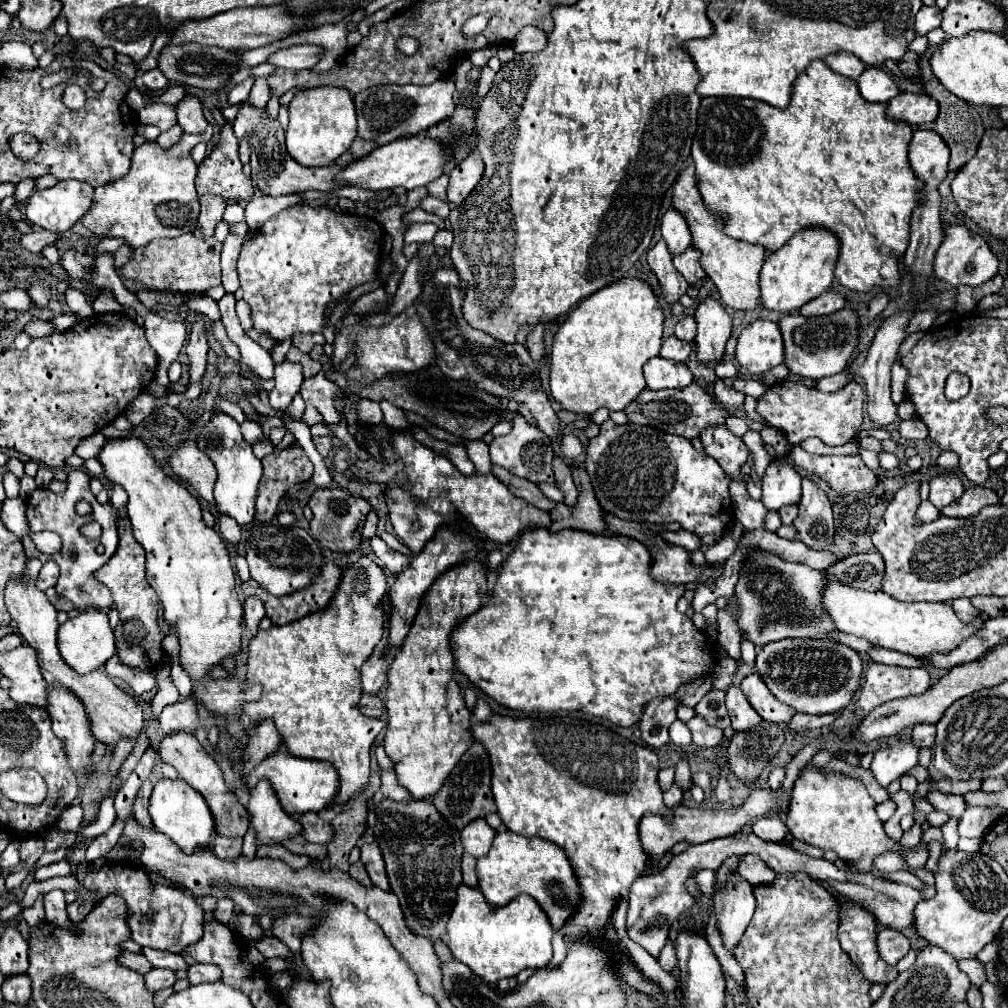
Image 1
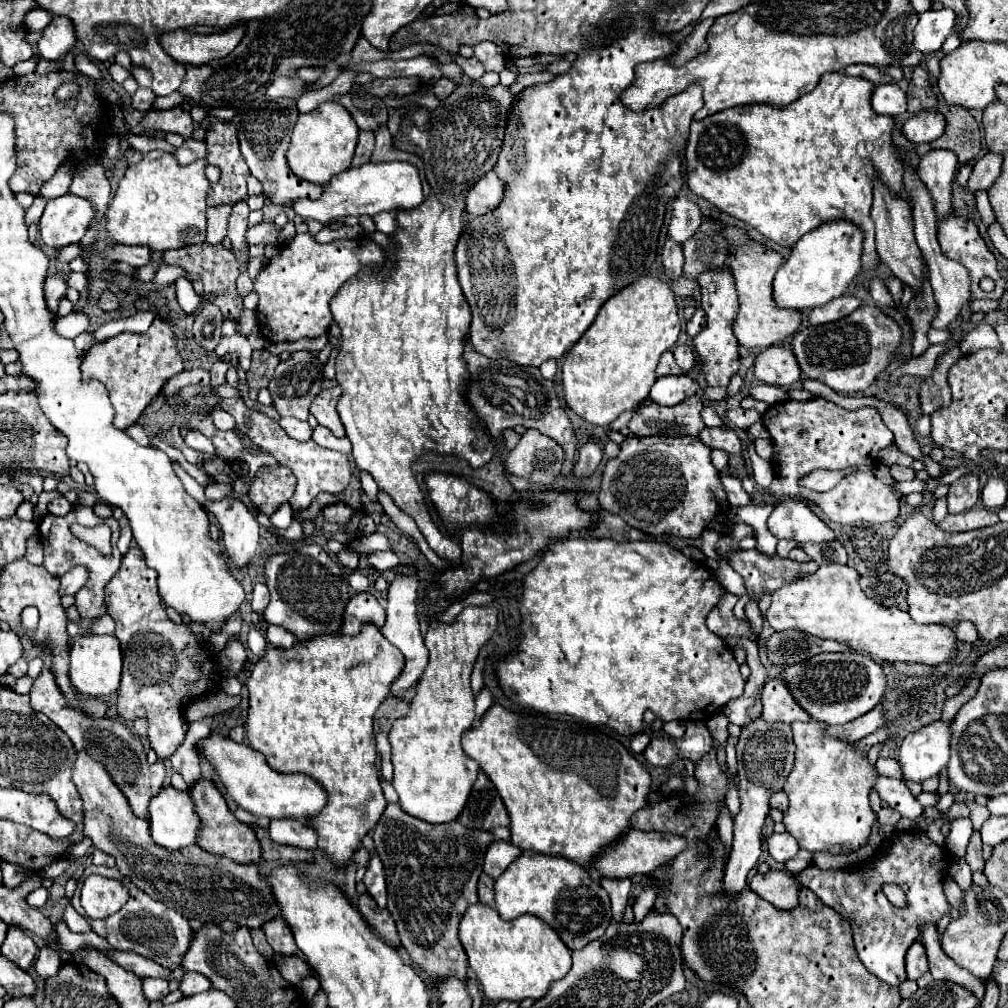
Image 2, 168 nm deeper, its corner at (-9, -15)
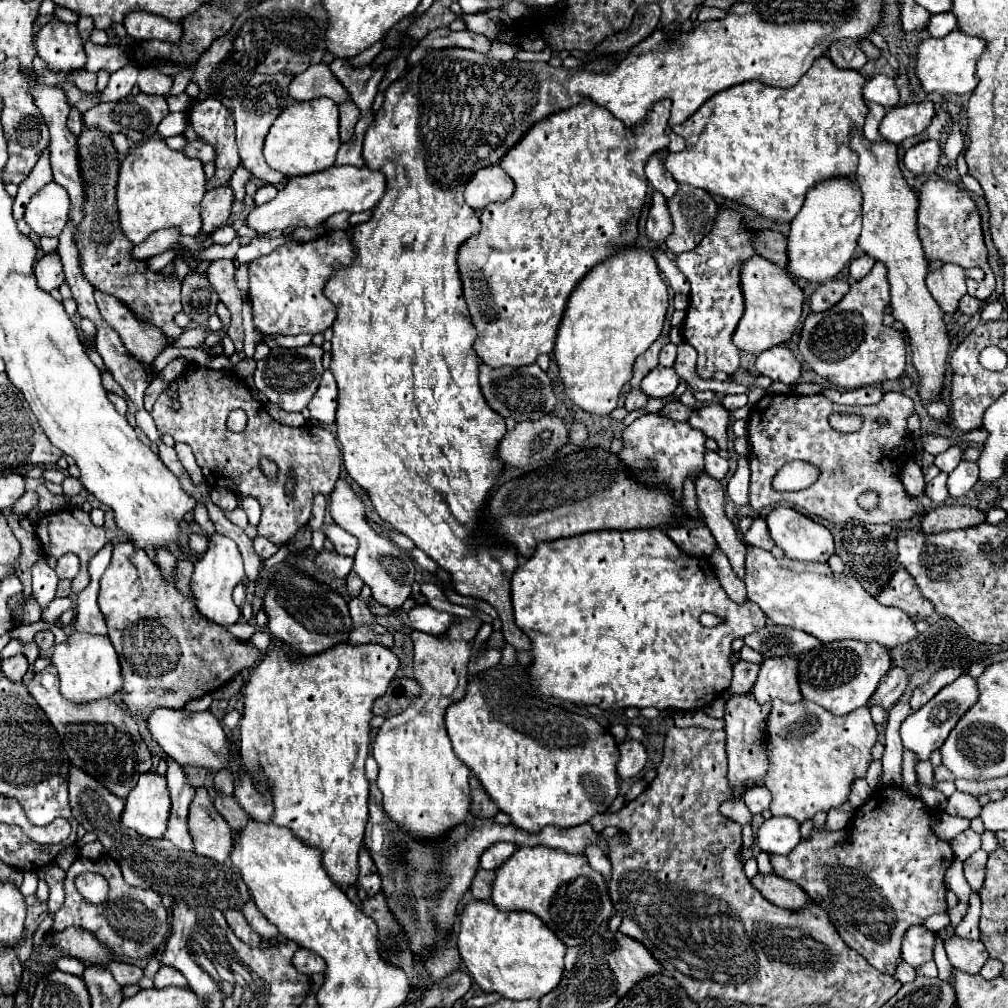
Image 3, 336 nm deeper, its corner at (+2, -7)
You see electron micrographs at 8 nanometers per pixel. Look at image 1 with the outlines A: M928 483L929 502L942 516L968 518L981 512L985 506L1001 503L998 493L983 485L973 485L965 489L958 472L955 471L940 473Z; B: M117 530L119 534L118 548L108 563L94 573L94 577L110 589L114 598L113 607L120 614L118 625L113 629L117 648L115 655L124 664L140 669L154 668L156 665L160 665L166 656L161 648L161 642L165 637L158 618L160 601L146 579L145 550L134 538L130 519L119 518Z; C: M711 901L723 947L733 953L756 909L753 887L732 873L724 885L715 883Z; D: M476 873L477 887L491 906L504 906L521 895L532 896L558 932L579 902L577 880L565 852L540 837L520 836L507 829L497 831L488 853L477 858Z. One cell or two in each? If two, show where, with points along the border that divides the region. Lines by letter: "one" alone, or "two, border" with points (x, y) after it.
A: two, border (965, 489), (957, 499), (948, 504), (941, 512)
B: one
C: one
D: one

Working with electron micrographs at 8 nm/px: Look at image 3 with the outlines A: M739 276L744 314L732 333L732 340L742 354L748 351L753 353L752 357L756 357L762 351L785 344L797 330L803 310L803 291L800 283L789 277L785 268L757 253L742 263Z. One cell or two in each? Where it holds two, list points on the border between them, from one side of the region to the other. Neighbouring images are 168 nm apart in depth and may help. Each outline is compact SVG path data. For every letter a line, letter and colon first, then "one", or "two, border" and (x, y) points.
A: one

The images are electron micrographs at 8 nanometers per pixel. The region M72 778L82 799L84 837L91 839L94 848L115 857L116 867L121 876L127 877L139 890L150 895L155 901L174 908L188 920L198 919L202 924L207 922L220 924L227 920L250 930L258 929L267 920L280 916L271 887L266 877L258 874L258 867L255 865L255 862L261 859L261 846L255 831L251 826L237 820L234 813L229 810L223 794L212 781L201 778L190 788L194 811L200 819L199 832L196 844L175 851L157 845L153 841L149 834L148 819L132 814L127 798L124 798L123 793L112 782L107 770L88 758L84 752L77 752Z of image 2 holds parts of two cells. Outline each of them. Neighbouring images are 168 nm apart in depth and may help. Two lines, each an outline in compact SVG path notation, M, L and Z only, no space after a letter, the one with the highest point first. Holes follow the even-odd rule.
M77 752L77 760L72 769L73 783L82 799L83 805L83 832L89 837L94 848L116 859L116 867L122 877L127 877L139 890L150 895L155 901L164 903L167 907L183 915L185 919L198 919L202 924L207 922L220 924L222 921L232 921L238 926L258 929L267 920L280 916L279 907L267 883L266 877L258 874L255 864L241 864L212 855L203 851L199 845L182 847L175 851L157 845L149 834L148 819L142 819L132 814L127 798L112 782L111 776L99 763L94 762L84 752Z
M201 778L194 787L190 788L190 792L194 811L200 819L196 845L199 845L207 853L227 857L243 865L255 864L261 859L261 846L259 846L255 831L251 826L237 820L234 813L229 810L223 794L212 781Z

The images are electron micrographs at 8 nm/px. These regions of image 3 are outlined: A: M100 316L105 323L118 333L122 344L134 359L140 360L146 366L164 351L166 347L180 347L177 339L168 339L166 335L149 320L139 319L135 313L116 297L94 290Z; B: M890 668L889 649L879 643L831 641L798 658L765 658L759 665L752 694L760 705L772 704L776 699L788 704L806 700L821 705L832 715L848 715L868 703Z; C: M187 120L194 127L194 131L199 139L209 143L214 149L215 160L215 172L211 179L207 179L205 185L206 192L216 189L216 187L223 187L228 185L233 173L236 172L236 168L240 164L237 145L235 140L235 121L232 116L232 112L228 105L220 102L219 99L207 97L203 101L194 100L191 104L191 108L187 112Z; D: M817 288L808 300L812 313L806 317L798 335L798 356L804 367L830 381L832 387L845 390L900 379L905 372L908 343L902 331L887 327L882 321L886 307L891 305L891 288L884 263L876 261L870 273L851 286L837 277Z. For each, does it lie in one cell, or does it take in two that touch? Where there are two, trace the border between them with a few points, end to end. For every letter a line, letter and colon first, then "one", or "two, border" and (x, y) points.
A: one
B: two, border (798, 658), (796, 667), (798, 688), (803, 699)
C: one
D: two, border (851, 286), (843, 297), (830, 308), (812, 313)

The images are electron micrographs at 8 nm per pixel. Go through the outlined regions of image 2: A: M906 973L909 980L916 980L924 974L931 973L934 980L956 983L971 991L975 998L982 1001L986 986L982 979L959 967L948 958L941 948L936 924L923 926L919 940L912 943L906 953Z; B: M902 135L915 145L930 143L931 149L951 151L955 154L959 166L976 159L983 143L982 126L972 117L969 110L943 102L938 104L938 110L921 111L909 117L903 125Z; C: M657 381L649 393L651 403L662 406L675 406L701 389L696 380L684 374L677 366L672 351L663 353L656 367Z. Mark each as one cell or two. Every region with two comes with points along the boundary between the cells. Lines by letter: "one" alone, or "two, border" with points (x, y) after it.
A: two, border (919, 939), (925, 949), (928, 971)
B: two, border (937, 111), (944, 116), (945, 126), (943, 133), (931, 143)
C: two, border (684, 374), (670, 375), (657, 377)

